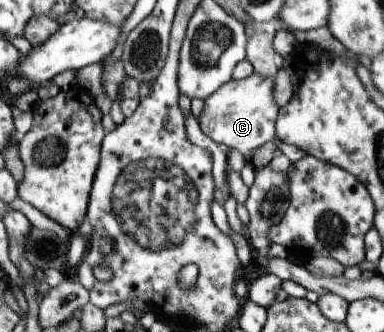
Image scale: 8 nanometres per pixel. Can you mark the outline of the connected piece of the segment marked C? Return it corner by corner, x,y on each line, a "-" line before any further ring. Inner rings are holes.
255,73
245,79
231,79
217,88
203,100
201,114
197,120
202,134
217,145
223,144
229,149
235,148
245,162
249,163
252,152
276,136
274,123
279,109
273,101
271,88
273,88
272,78
261,78

